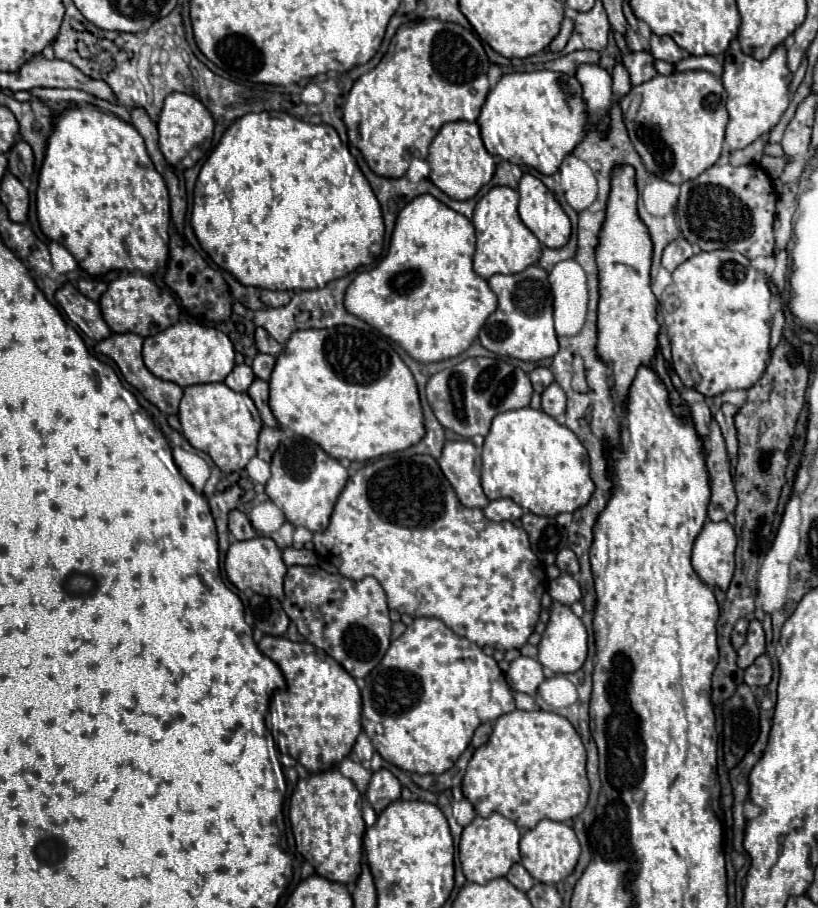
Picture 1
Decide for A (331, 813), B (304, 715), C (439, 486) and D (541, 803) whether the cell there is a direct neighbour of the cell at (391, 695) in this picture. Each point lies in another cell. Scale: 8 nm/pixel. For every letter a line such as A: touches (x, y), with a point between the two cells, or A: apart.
A: apart
B: touches (361, 709)
C: touches (451, 629)
D: touches (503, 715)

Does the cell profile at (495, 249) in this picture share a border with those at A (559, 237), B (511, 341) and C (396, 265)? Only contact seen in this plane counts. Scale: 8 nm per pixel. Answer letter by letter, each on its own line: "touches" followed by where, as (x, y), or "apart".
A: touches (524, 222)
B: touches (512, 273)
C: touches (475, 251)

